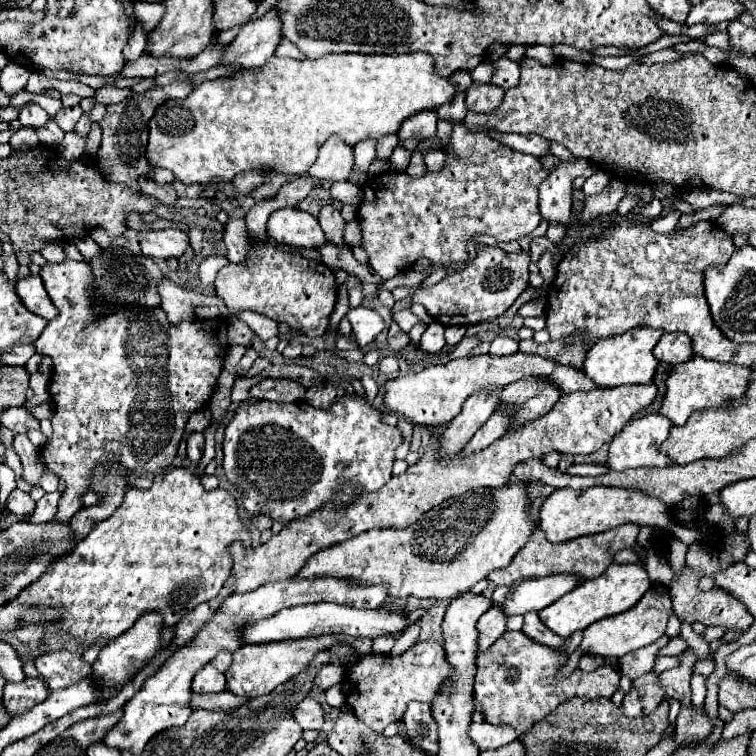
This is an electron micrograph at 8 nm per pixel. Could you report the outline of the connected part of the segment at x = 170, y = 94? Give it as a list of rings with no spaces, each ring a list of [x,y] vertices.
[[[177,79],[165,87],[153,87],[145,93],[135,93],[133,97],[127,97],[125,101],[121,101],[117,105],[107,105],[107,113],[99,121],[99,125],[103,129],[101,147],[97,153],[99,173],[103,173],[103,177],[111,183],[123,183],[123,185],[131,187],[131,191],[139,193],[137,179],[149,177],[149,173],[153,169],[145,157],[145,149],[147,149],[149,121],[151,121],[155,109],[167,99],[185,99],[191,93],[191,89],[193,89],[193,85],[189,85],[185,79]]]

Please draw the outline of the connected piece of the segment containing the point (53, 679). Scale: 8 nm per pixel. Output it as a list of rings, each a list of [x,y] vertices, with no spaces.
[[[51,651],[35,661],[37,671],[49,683],[49,689],[67,689],[91,673],[91,665],[69,651]]]

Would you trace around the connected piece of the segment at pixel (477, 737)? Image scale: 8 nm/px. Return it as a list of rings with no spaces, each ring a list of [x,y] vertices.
[[[471,723],[469,727],[471,741],[479,747],[479,751],[499,749],[517,739],[515,729],[511,725],[491,725],[491,723]]]

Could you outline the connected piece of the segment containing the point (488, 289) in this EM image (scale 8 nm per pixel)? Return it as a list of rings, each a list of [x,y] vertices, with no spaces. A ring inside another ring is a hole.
[[[481,247],[473,263],[469,263],[463,271],[447,273],[435,287],[423,289],[419,287],[411,303],[421,303],[429,315],[441,325],[475,325],[481,321],[493,321],[503,315],[515,299],[529,287],[529,251],[506,253],[497,247]]]

